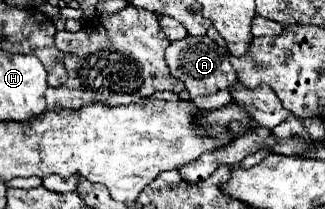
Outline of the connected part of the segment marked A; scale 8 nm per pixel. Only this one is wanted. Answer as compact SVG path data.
M188 36L184 40L176 40L166 48L166 60L170 66L170 72L180 78L186 84L186 90L190 92L190 98L196 106L202 110L216 110L226 104L230 104L232 94L228 86L236 80L236 72L228 60L228 50L212 42L208 36Z

